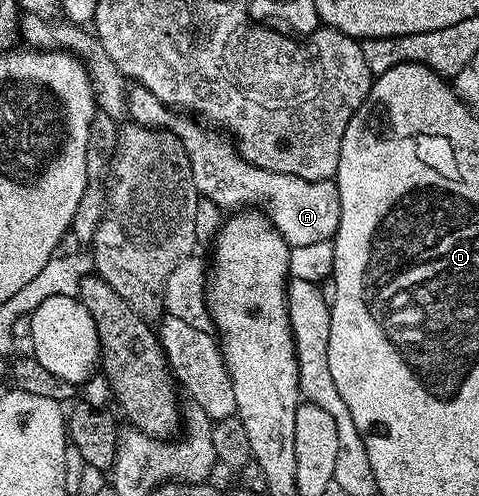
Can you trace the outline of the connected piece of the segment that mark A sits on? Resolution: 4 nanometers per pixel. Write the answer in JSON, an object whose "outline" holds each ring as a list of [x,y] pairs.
{"outline":[[[210,128],[194,130],[194,142],[186,153],[192,164],[192,176],[203,199],[211,198],[225,212],[238,212],[263,198],[270,223],[292,246],[320,244],[333,239],[340,224],[340,196],[333,181],[309,182],[295,174],[277,174],[246,161],[229,141],[225,142]]]}

